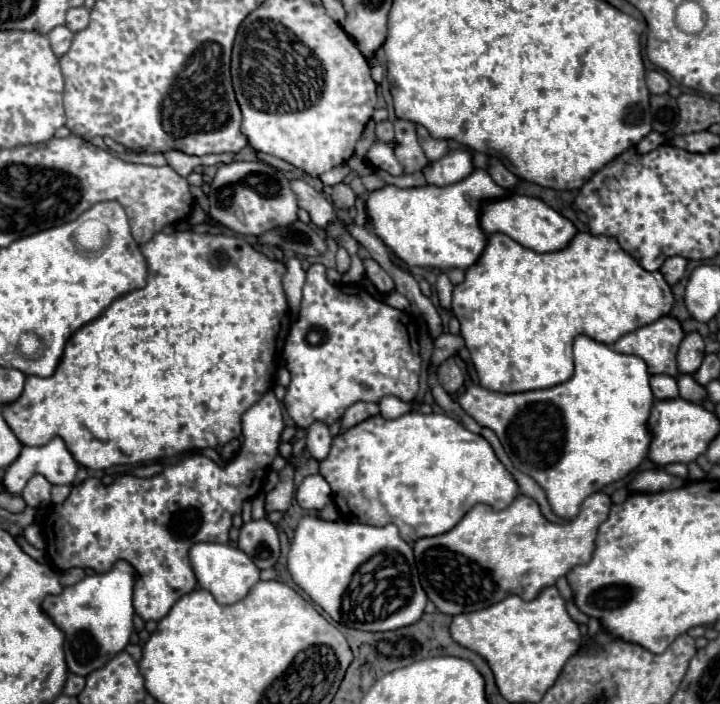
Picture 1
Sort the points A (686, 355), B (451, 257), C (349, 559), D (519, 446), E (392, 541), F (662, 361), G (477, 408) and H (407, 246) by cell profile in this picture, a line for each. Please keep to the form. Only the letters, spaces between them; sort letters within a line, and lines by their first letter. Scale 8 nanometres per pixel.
A
B H
C E
D G
F

